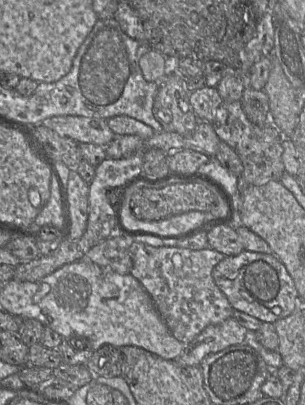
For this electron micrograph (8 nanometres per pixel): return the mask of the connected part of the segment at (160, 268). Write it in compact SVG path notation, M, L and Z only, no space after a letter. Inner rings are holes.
M134 241L130 246L133 260L131 274L151 296L158 313L172 335L190 343L207 326L233 318L234 309L213 279L214 268L226 256L214 249L191 250L153 247Z

